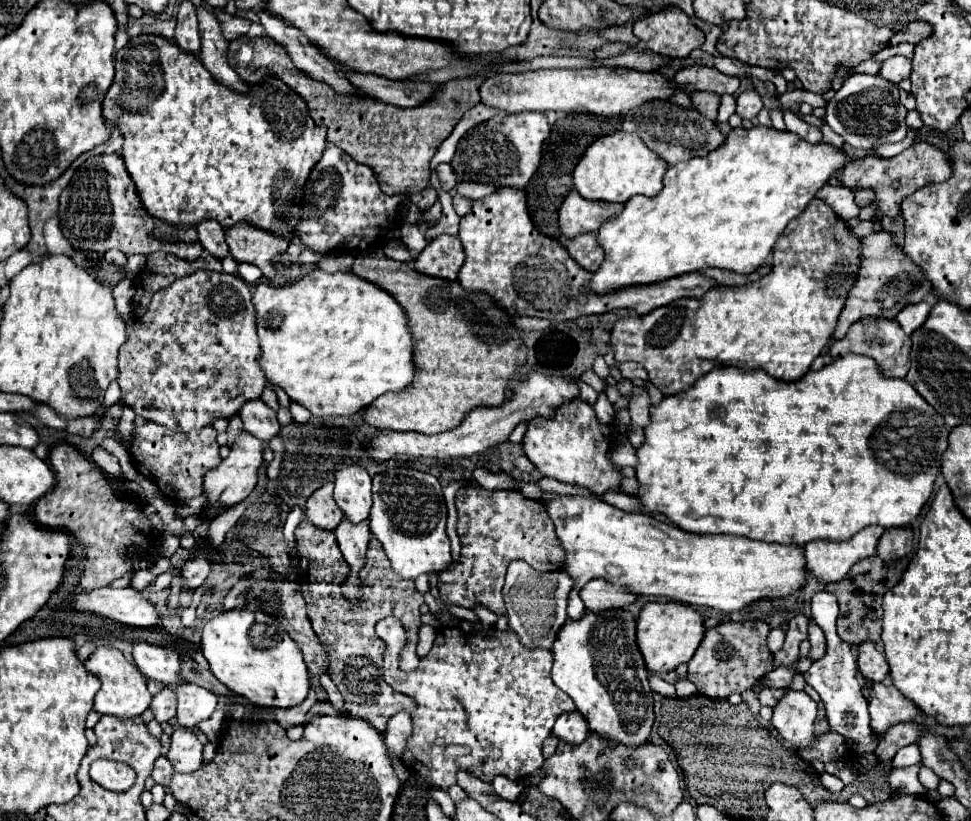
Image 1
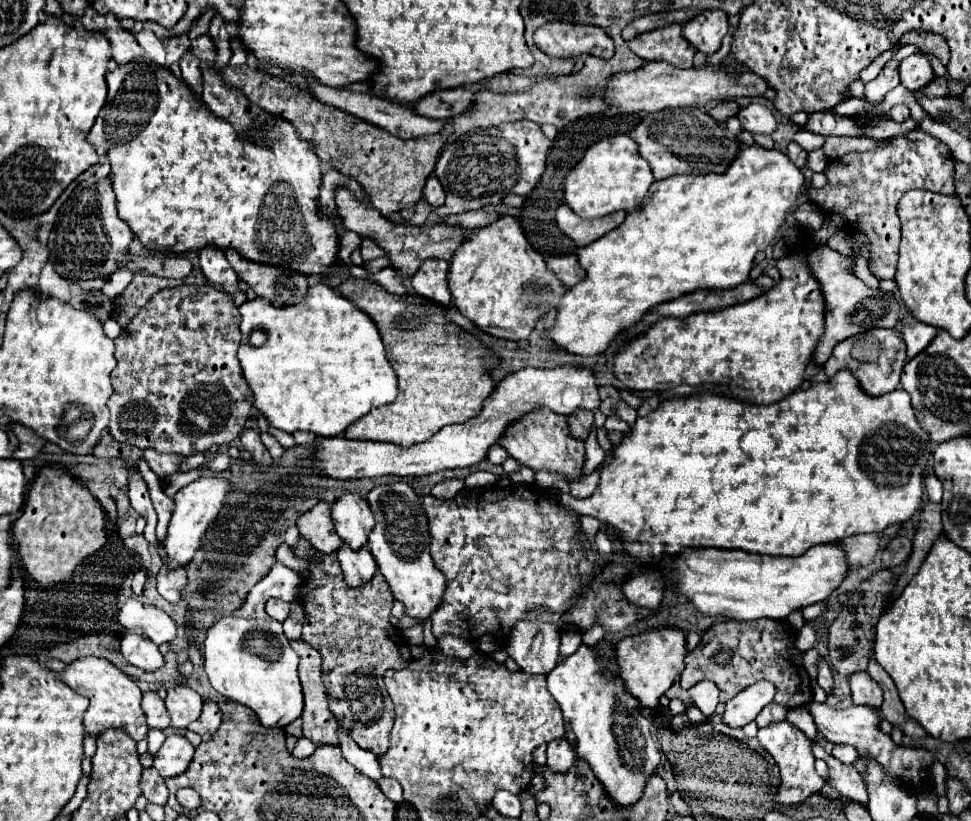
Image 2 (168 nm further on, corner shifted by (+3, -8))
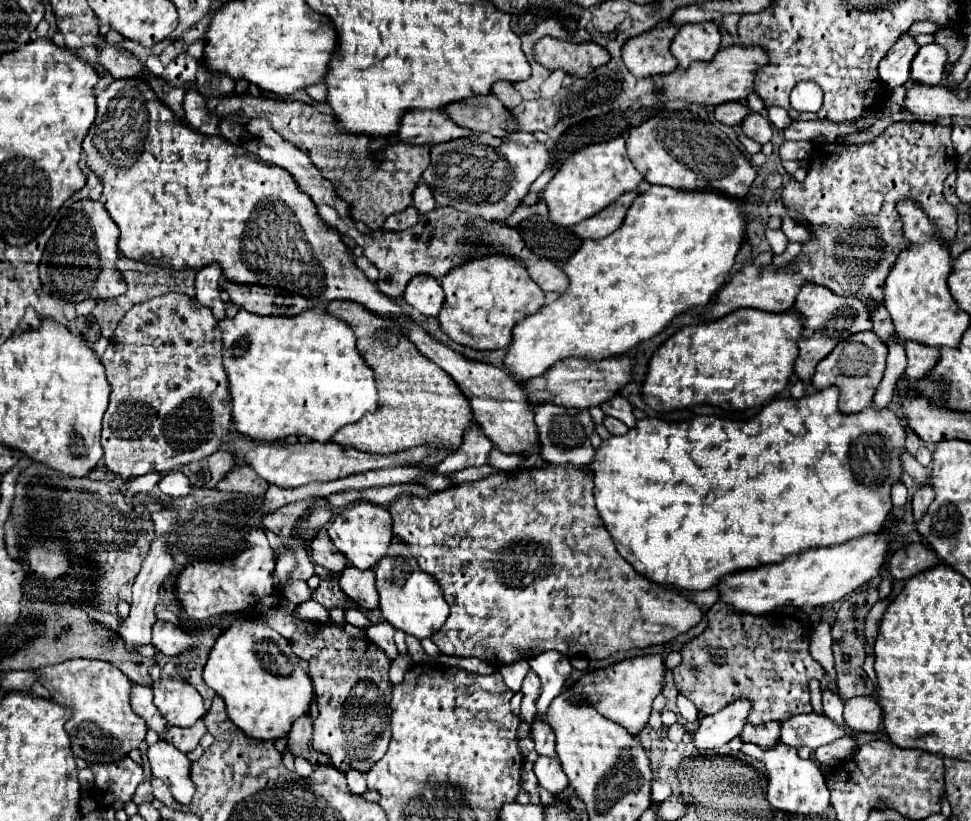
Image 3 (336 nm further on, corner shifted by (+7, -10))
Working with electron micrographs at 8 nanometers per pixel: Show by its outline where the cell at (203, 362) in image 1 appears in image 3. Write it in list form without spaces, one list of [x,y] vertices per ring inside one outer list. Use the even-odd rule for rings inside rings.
[[[185,294],[165,296],[135,304],[119,322],[101,362],[111,384],[111,402],[103,416],[101,446],[105,450],[101,466],[121,478],[137,478],[149,472],[167,474],[183,464],[211,456],[229,438],[231,410],[227,374],[221,362],[221,334],[213,312],[195,302],[187,304]]]

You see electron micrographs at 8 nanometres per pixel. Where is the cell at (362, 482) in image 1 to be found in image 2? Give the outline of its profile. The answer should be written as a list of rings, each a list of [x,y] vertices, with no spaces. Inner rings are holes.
[[[347,492],[335,500],[331,518],[341,540],[355,550],[365,546],[367,536],[375,526],[367,500],[363,500],[357,492]]]

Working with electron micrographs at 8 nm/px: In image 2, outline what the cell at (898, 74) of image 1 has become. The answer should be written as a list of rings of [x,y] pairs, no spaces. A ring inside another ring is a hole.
[[[921,52],[905,58],[899,64],[899,80],[911,92],[919,90],[923,84],[929,84],[933,76],[935,76],[933,68],[931,68],[929,60],[925,58],[925,54],[921,54]]]

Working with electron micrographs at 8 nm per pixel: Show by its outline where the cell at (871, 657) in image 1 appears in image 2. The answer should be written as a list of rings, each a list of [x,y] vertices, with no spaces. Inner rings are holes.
[[[855,672],[855,676],[849,676],[851,682],[851,698],[853,704],[869,704],[869,706],[881,706],[883,692],[871,680],[869,672]]]

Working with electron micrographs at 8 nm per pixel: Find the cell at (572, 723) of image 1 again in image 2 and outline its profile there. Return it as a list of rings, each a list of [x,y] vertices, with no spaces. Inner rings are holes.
[[[565,736],[547,744],[547,766],[553,772],[565,772],[573,766],[575,758],[575,748],[571,748],[571,742]]]

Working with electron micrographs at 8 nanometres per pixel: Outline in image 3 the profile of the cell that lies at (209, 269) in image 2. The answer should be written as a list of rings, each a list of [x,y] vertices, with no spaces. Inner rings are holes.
[[[205,266],[197,272],[195,278],[195,298],[213,310],[217,320],[225,318],[225,302],[219,298],[221,290],[219,290],[219,276],[221,276],[221,268],[219,266]]]

